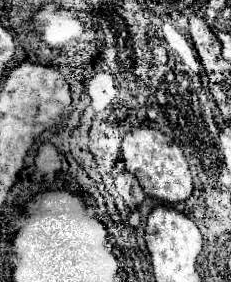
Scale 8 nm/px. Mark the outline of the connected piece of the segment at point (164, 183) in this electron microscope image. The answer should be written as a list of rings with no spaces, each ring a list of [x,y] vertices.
[[[139,127],[131,133],[127,133],[121,143],[121,157],[123,157],[125,169],[137,177],[137,181],[141,183],[143,191],[149,197],[155,197],[155,199],[161,199],[167,203],[181,203],[187,197],[191,197],[193,179],[187,159],[183,155],[181,147],[173,139],[163,135],[161,131],[149,129],[149,127]]]

